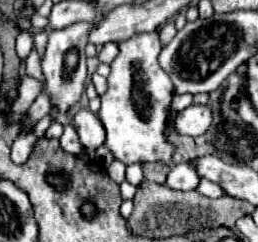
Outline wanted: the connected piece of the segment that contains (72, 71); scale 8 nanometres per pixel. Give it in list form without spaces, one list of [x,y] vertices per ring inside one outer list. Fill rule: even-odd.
[[[76,23],[76,25],[70,25],[68,29],[50,31],[44,57],[40,59],[40,67],[44,73],[42,93],[46,93],[50,97],[52,109],[56,113],[68,113],[80,101],[80,97],[84,93],[84,81],[86,81],[84,29],[88,29],[88,25],[92,25],[92,23]]]

